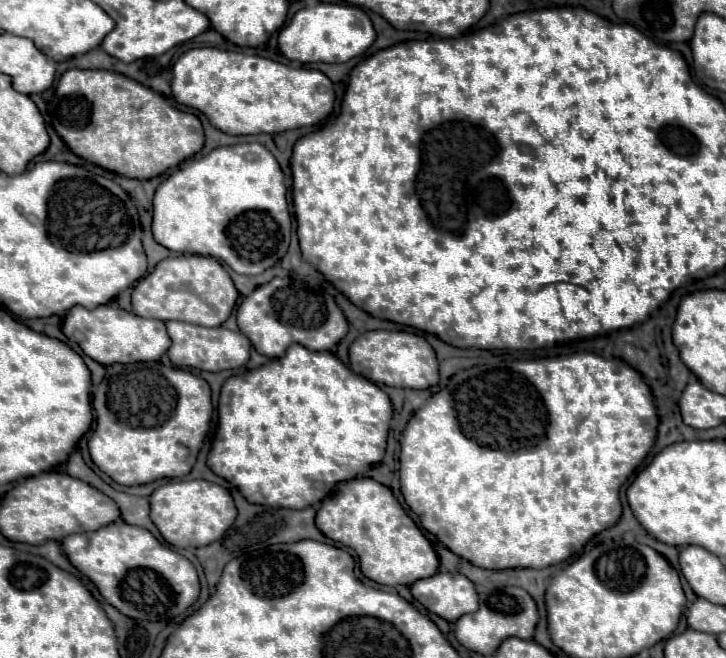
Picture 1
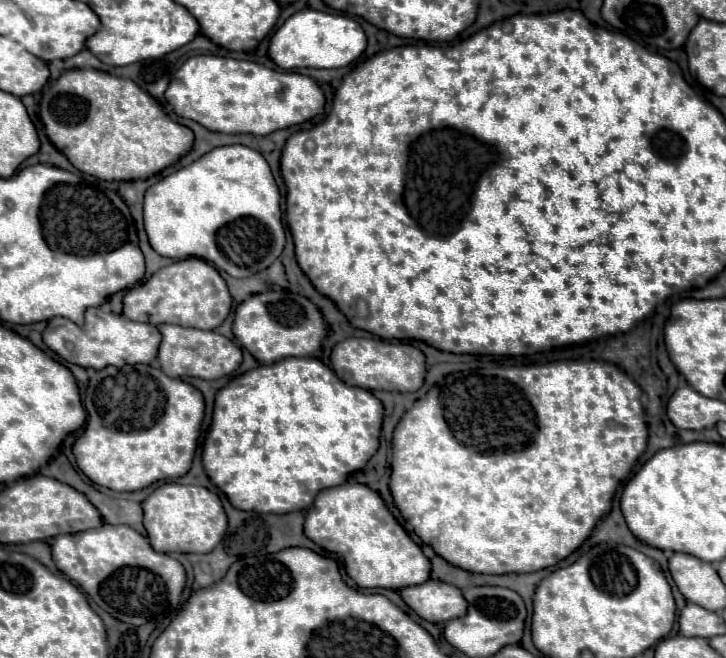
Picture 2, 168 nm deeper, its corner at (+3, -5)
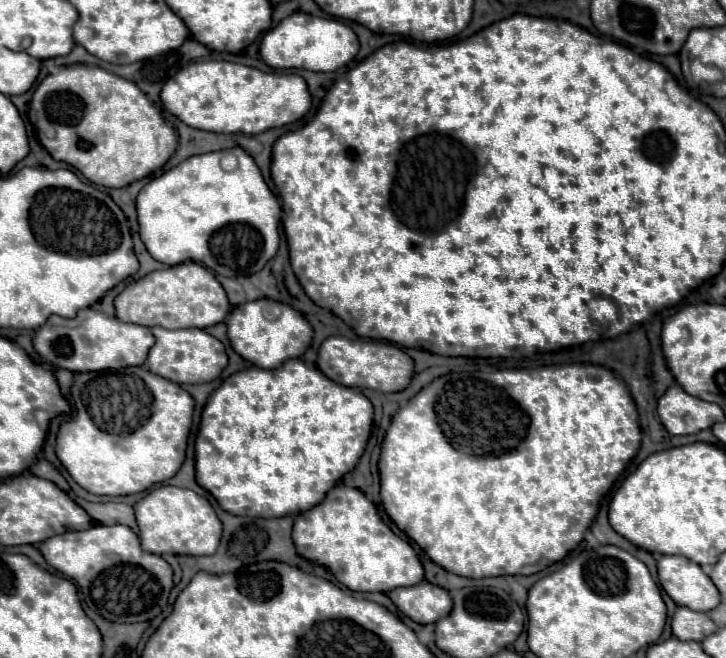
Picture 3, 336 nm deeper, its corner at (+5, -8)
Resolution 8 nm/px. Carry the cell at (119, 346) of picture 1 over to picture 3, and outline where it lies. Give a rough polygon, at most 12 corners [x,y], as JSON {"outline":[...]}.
{"outline":[[95,309],[33,337],[73,373],[143,365],[155,337]]}

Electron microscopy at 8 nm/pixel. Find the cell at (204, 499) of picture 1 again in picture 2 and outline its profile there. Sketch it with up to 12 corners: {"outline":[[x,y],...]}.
{"outline":[[161,484],[143,500],[157,552],[211,552],[227,530],[217,494]]}

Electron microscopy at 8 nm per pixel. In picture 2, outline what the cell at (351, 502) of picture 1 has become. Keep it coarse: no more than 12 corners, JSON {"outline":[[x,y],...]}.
{"outline":[[365,484],[319,492],[303,532],[361,588],[429,580],[429,560]]}

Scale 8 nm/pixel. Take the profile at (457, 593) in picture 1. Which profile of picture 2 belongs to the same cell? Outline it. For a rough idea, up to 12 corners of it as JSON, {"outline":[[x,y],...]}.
{"outline":[[427,580],[399,594],[415,614],[435,624],[467,612],[461,590]]}

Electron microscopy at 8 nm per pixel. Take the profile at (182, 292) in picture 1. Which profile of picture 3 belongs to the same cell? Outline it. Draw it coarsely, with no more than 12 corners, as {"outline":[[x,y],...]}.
{"outline":[[199,263],[153,271],[115,299],[117,319],[211,327],[231,305]]}

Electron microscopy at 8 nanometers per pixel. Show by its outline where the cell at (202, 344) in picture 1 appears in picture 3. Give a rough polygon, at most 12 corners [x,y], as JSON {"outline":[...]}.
{"outline":[[151,329],[145,367],[173,383],[209,383],[229,357],[203,329]]}

